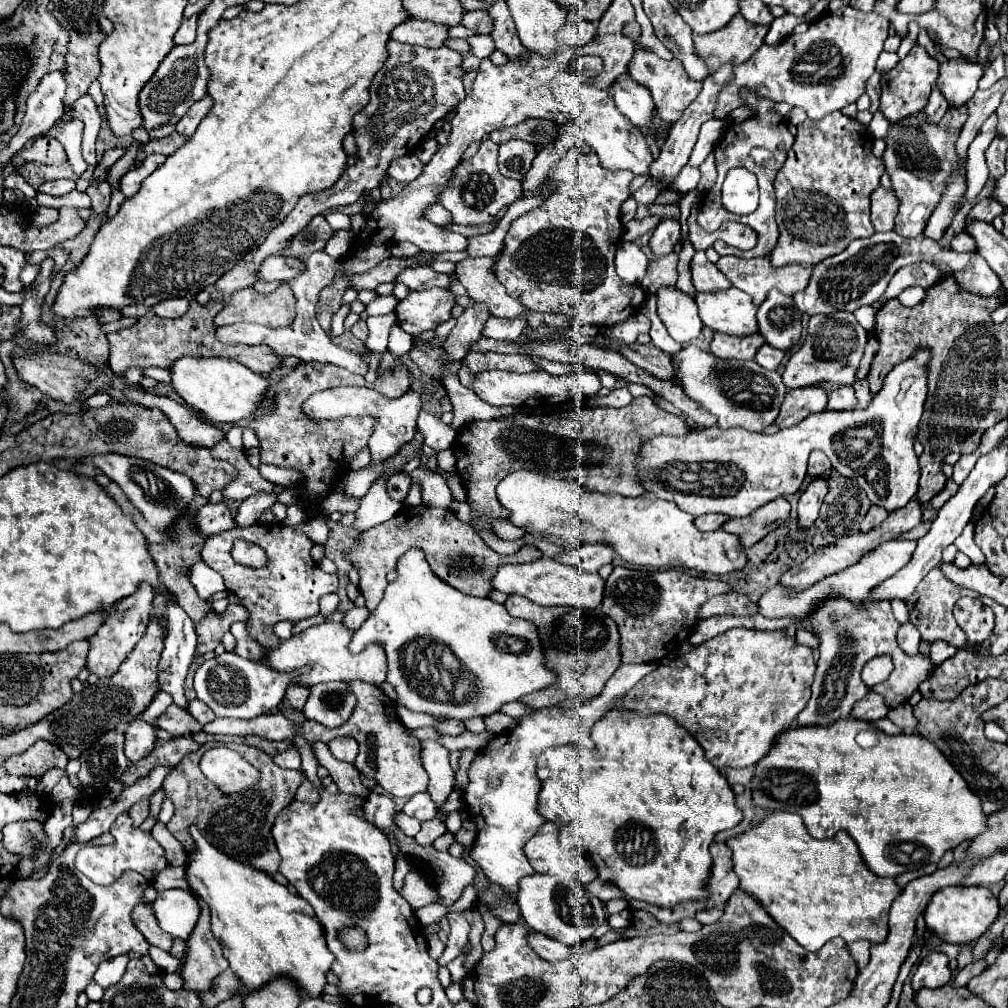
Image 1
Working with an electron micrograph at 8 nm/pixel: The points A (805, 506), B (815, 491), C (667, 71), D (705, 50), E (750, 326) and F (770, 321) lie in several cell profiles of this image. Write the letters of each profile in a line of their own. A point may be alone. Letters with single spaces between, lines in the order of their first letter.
A B
C
D
E
F

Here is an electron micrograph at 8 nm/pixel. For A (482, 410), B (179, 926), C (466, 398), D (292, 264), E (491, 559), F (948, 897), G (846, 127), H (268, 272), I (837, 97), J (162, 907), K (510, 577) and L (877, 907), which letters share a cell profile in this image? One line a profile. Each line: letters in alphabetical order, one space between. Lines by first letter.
A C
B J
D H
E
F
G
I
K
L

